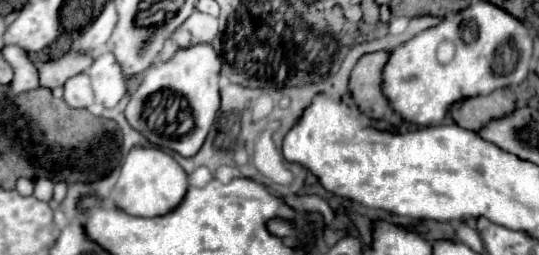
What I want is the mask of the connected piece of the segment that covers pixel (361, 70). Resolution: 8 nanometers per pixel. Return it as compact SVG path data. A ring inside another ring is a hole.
M372 52L364 54L352 70L350 76L350 92L360 112L372 120L380 120L390 102L382 88L382 74L390 60L392 52Z

